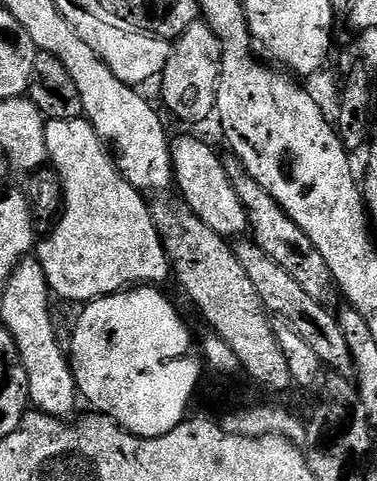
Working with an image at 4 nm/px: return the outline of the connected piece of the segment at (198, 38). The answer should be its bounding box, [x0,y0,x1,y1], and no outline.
[160,22,222,124]

